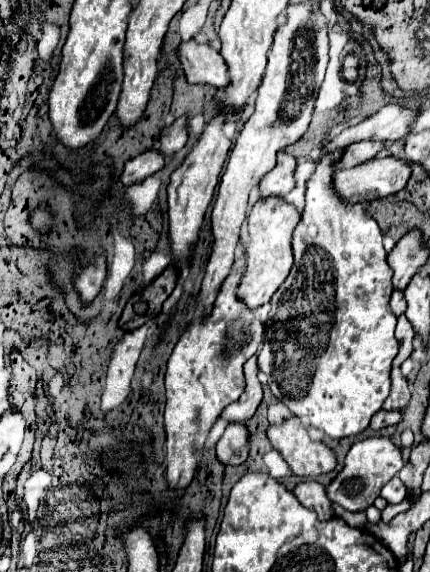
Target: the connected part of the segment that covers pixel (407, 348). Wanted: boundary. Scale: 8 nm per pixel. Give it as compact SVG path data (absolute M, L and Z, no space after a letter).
M402 314L398 316L398 326L396 326L396 338L400 342L400 352L394 358L394 366L400 366L410 354L412 354L412 340L414 340L414 330L408 318Z

